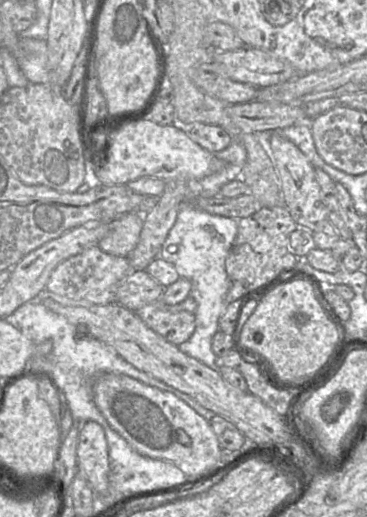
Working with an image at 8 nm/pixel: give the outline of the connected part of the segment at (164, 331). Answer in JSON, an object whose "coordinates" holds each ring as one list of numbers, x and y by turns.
{"coordinates":[[160,299,135,311,140,319,153,331,174,345,190,338,195,329,194,312,170,312]]}

